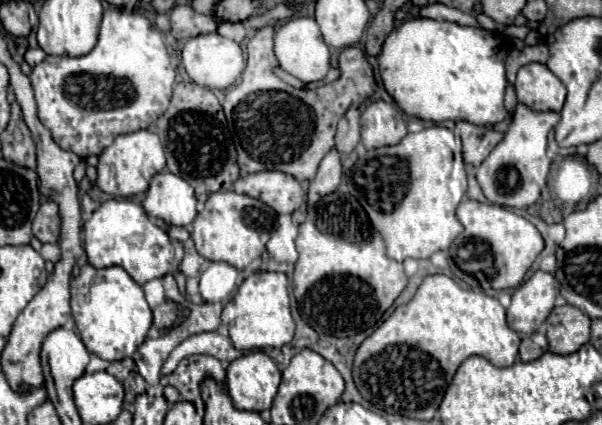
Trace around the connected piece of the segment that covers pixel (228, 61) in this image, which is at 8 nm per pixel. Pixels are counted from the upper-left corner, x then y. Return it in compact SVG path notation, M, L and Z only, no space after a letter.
M214 31L214 33L206 33L206 35L188 39L186 45L182 47L182 63L184 63L188 77L196 85L202 85L208 89L226 89L240 77L244 69L244 55L236 41L226 39Z

